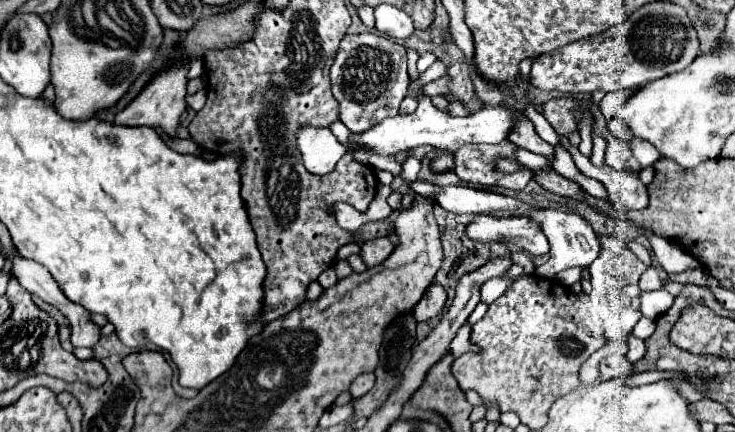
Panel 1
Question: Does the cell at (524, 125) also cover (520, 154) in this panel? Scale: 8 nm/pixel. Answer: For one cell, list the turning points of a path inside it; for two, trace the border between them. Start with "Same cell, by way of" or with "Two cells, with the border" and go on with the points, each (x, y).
Two cells, with the border (517, 147), (524, 148), (529, 152), (538, 154), (540, 155), (540, 157), (545, 157), (551, 163)

